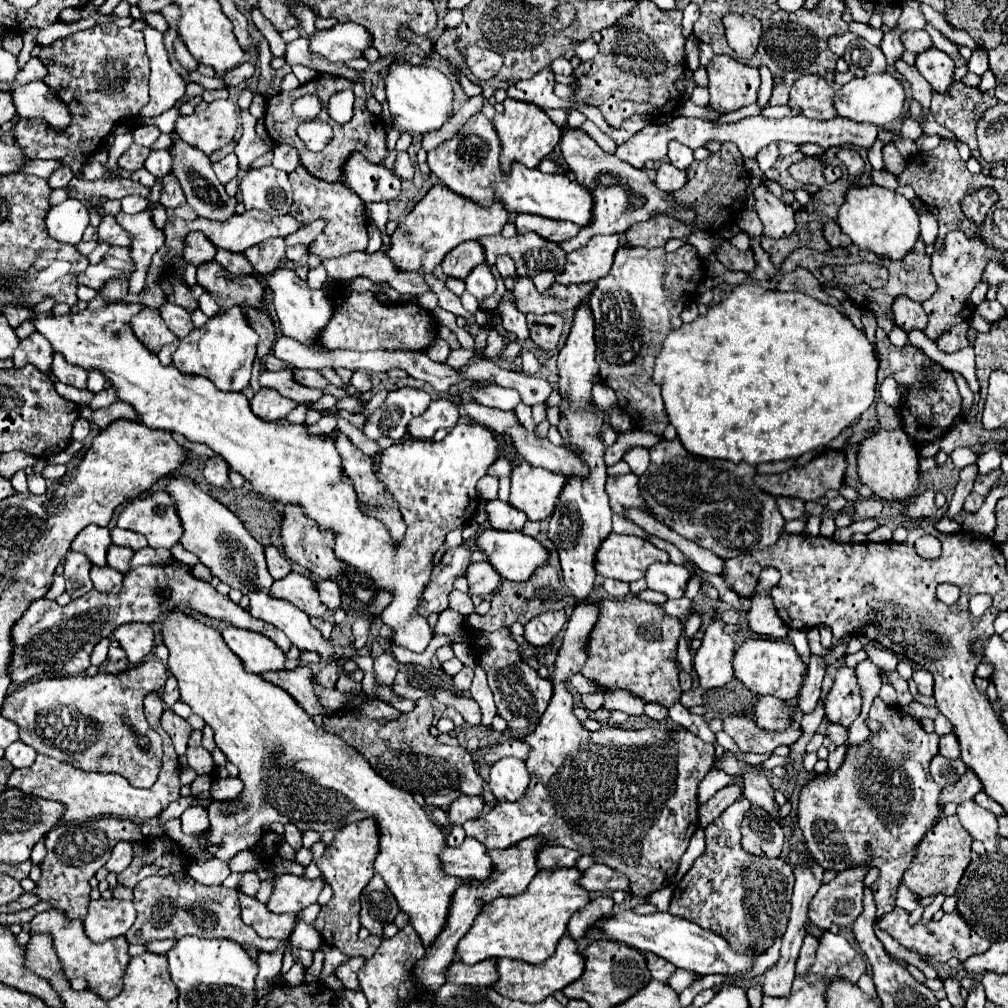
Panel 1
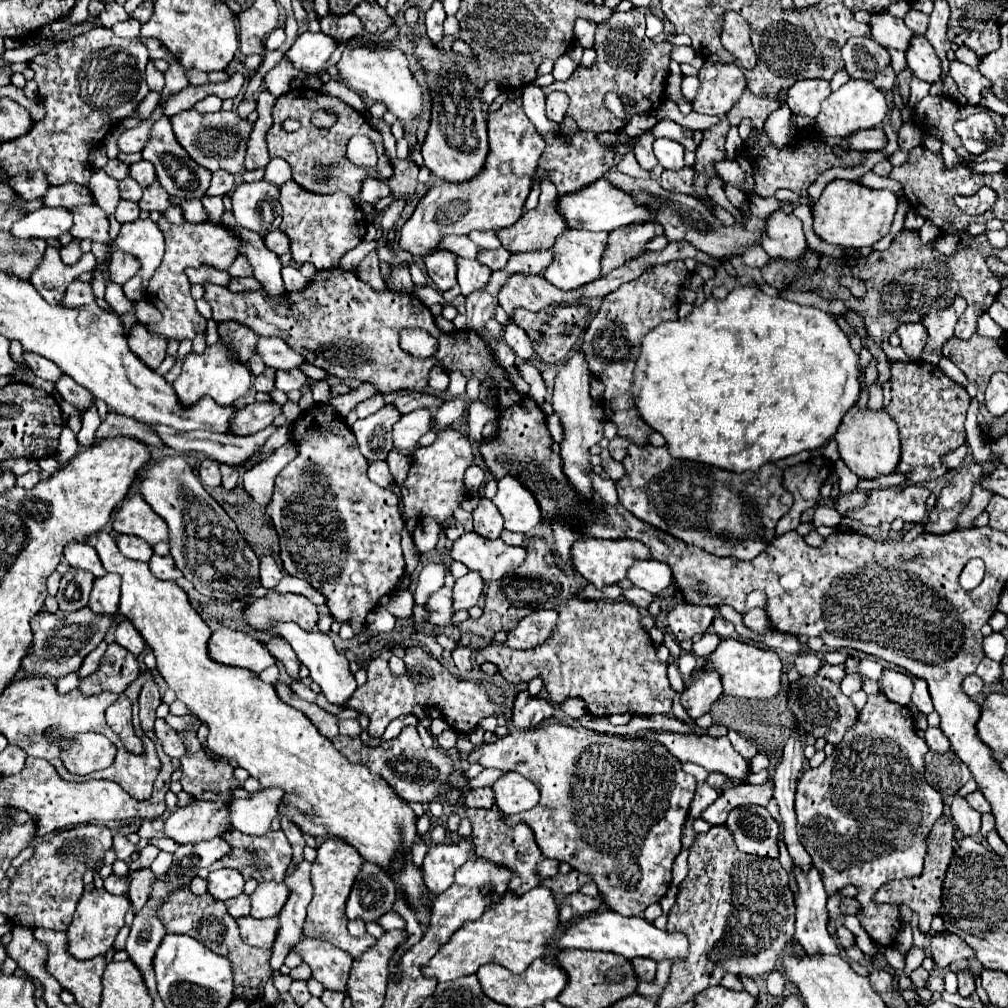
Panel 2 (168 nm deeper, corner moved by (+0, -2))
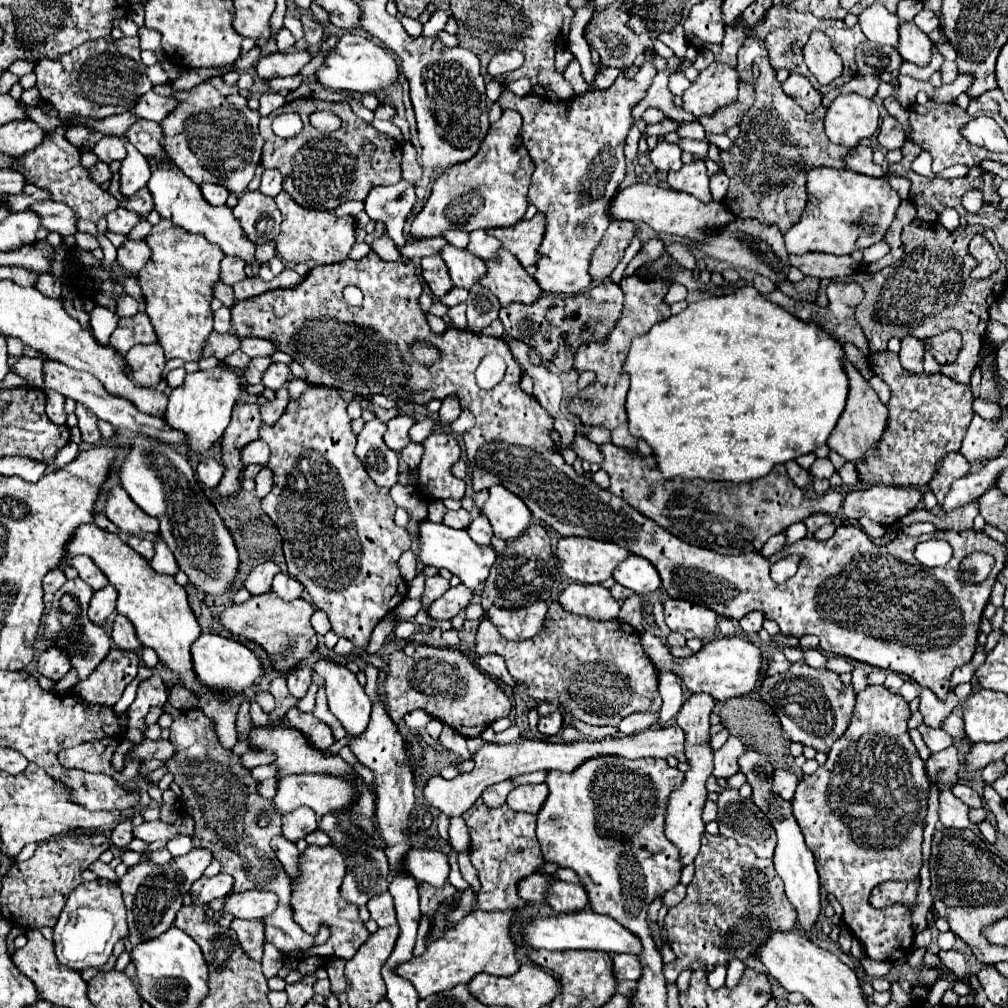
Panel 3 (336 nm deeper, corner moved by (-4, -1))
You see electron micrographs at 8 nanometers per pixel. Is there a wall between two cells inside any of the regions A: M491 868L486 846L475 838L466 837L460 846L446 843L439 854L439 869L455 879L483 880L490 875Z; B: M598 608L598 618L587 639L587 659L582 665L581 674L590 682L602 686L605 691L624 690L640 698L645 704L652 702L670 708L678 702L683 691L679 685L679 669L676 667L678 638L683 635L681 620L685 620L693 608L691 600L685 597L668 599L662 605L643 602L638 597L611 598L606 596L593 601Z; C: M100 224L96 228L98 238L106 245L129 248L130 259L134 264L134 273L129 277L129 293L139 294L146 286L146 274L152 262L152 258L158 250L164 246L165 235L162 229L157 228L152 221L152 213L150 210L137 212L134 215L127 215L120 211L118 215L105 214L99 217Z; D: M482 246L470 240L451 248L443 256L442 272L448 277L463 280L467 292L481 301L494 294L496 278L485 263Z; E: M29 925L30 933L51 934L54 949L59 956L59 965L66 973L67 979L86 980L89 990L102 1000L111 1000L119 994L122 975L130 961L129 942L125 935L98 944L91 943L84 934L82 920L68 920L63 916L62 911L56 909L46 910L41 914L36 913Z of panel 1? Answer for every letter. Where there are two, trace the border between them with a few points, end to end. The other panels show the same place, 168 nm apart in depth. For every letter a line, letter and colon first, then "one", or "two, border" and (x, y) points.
A: one
B: two, border (661, 605), (660, 607), (668, 615), (672, 615), (680, 621)
C: two, border (115, 215), (115, 220), (130, 239), (129, 247)
D: two, border (484, 263), (478, 263), (463, 281)
E: one

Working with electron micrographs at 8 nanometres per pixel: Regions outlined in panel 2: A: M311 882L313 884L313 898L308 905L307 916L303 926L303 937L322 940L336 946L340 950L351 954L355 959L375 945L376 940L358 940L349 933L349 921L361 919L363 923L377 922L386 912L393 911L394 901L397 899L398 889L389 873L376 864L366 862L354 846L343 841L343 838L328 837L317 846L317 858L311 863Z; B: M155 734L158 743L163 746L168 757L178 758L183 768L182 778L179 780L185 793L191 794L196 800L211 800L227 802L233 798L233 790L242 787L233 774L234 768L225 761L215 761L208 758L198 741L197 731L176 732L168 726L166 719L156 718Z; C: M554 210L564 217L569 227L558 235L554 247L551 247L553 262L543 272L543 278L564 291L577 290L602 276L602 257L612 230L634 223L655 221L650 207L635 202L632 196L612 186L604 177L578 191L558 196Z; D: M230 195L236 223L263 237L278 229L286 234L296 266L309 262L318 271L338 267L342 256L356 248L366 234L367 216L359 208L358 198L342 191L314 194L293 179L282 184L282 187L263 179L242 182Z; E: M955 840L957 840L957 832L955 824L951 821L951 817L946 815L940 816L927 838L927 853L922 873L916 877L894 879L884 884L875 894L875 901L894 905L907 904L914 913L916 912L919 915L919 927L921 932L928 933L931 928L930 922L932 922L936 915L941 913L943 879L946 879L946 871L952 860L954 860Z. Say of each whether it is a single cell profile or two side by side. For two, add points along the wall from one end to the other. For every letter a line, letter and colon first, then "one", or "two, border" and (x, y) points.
A: two, border (364, 860), (345, 901), (345, 915), (349, 920)
B: two, border (179, 733), (185, 749), (178, 758)
C: two, border (569, 227), (589, 231), (609, 232)
D: two, border (280, 186), (278, 191), (278, 201), (281, 206), (279, 228)
E: one

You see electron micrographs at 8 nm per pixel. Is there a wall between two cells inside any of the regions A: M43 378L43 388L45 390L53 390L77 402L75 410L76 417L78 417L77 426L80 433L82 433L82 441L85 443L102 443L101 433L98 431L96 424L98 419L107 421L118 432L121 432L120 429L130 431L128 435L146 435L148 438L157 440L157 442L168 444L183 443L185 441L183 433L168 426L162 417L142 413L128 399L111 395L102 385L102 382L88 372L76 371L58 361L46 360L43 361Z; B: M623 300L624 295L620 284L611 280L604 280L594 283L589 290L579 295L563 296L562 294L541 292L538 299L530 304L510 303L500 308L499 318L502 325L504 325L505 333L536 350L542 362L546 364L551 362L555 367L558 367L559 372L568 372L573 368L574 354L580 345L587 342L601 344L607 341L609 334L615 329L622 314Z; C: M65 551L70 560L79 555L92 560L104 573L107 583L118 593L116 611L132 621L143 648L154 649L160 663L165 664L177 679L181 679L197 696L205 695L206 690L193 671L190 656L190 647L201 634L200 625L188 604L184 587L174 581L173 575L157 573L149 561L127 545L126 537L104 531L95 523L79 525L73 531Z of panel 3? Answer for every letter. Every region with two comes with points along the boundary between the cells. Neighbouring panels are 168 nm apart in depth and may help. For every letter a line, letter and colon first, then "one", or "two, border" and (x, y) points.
A: two, border (77, 404), (83, 404), (98, 418)
B: one
C: one

